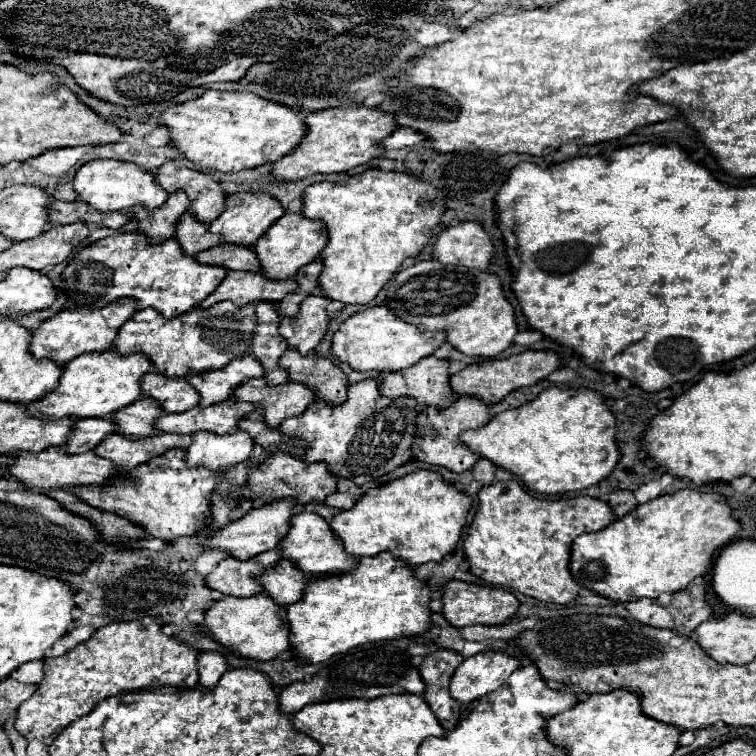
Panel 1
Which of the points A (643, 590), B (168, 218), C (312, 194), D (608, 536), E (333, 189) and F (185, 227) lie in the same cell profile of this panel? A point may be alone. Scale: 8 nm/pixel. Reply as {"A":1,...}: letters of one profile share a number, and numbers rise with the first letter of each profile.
{"A":1,"B":2,"C":3,"D":1,"E":3,"F":4}

